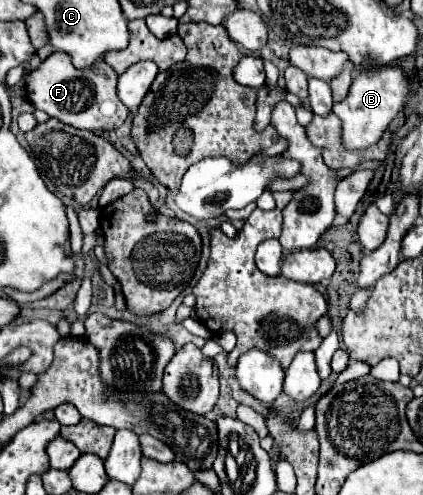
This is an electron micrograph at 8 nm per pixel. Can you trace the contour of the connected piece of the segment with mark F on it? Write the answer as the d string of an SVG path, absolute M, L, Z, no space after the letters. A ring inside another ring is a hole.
M55 51L27 75L27 97L37 109L43 109L49 117L57 117L67 125L89 131L111 131L119 129L129 113L119 101L115 85L117 73L103 59L87 71L79 71L69 55Z

